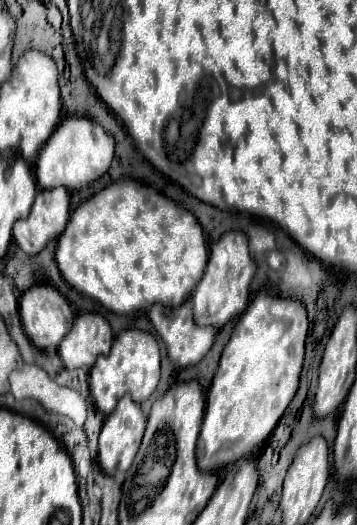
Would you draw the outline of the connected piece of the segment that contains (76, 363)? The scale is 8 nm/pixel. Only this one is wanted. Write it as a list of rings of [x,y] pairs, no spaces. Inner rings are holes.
[[[80,313],[62,339],[58,353],[66,369],[90,369],[98,355],[108,353],[112,339],[112,329],[102,315]]]

